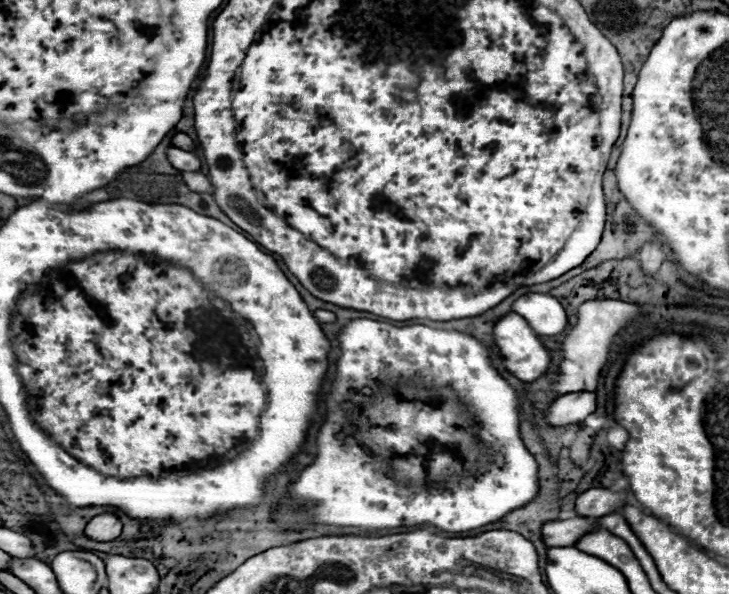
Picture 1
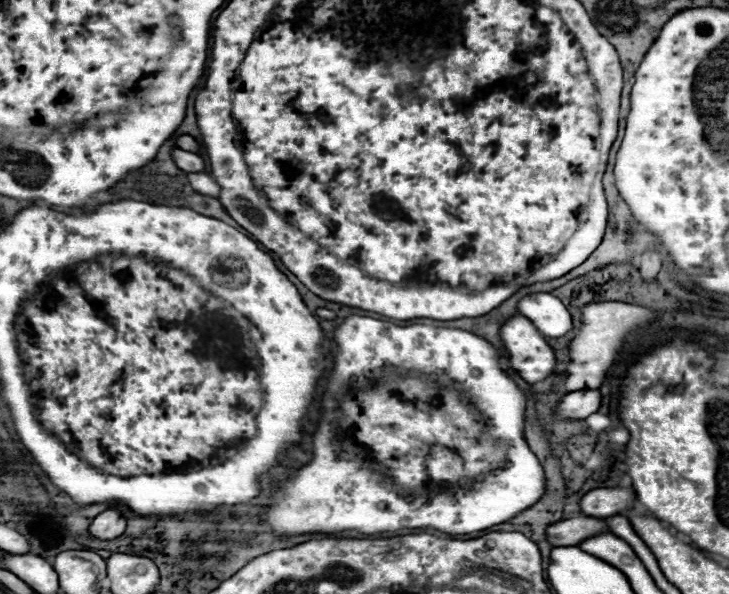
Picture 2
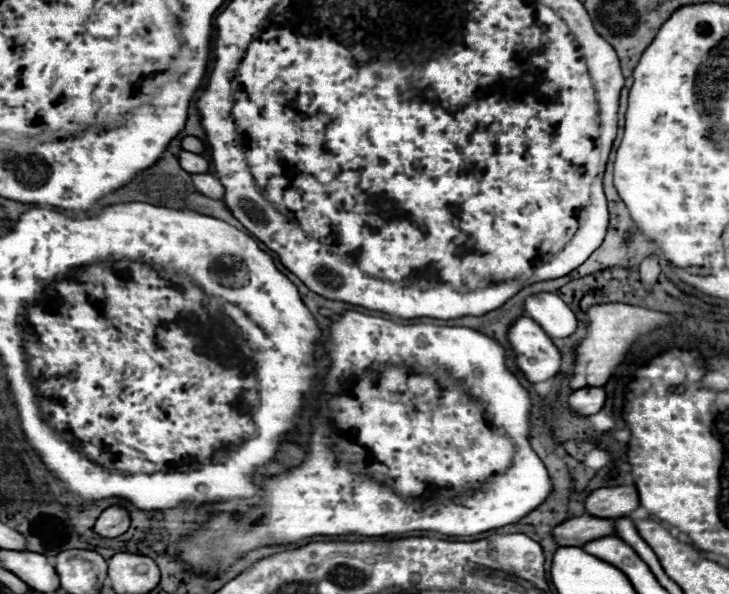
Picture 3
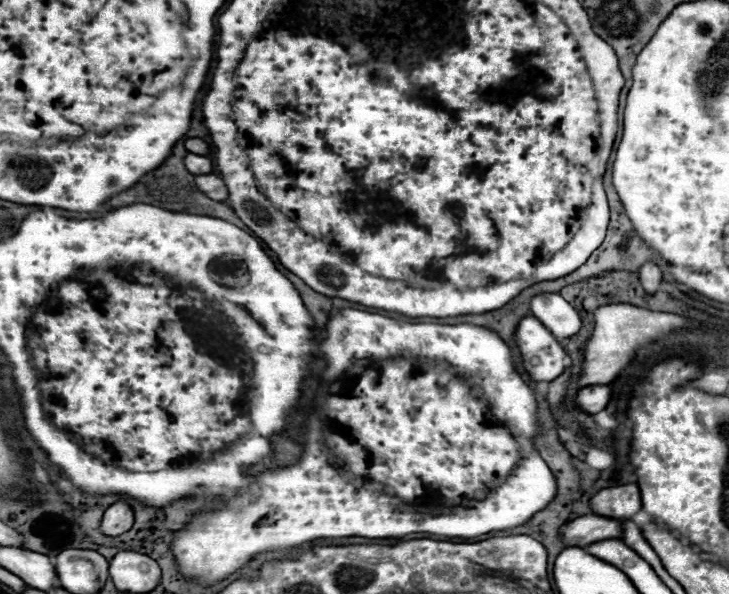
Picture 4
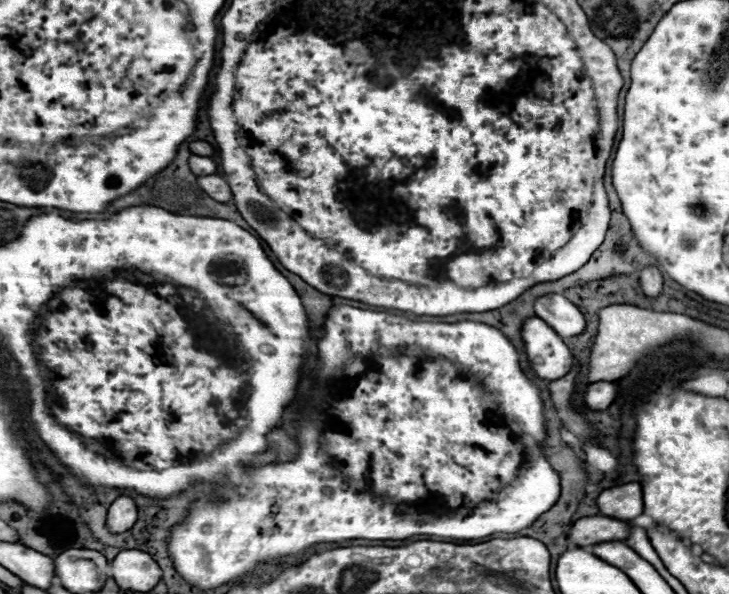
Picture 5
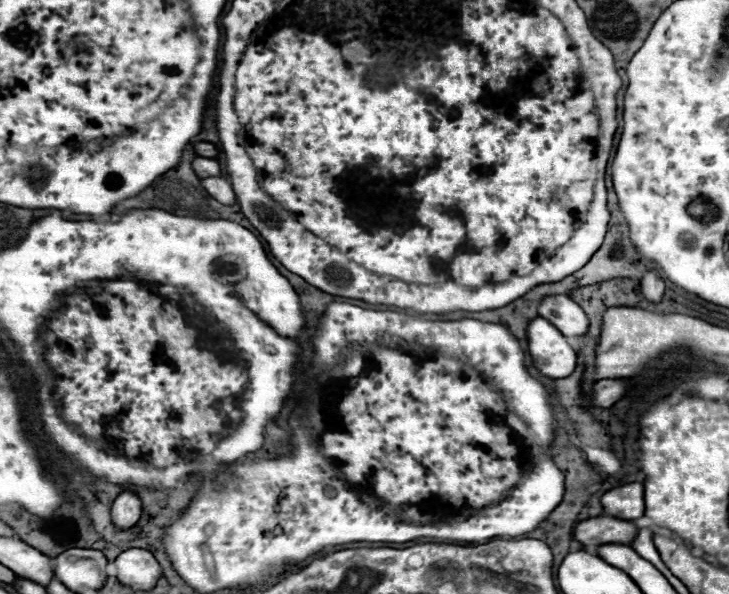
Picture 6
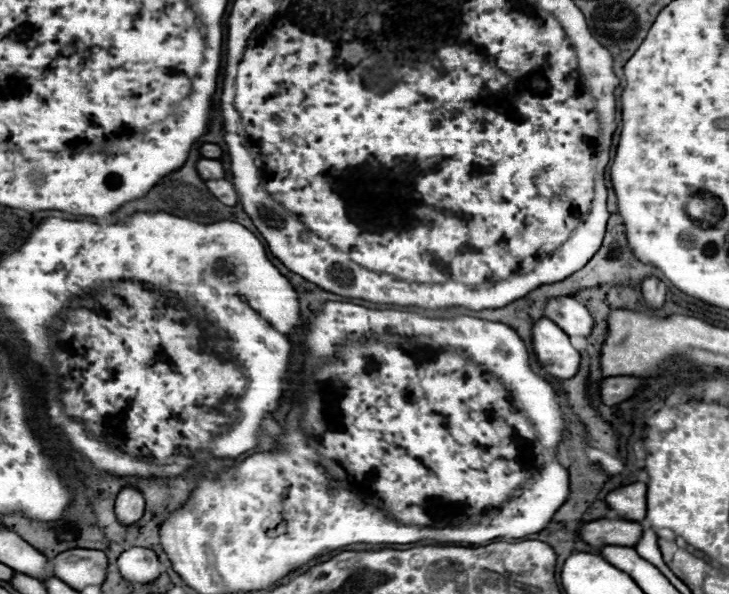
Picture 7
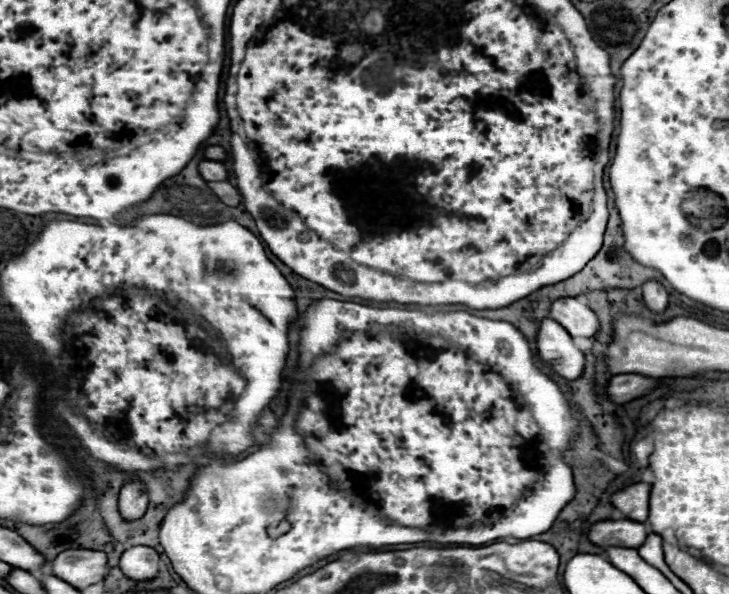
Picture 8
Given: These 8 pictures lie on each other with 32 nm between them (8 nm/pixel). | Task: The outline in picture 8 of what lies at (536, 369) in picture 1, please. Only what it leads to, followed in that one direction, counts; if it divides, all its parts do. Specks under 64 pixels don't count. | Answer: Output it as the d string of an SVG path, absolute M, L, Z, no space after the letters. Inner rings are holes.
M550 318L544 320L538 330L538 354L556 374L568 380L580 378L586 366L584 352L578 350L572 342L572 336Z

